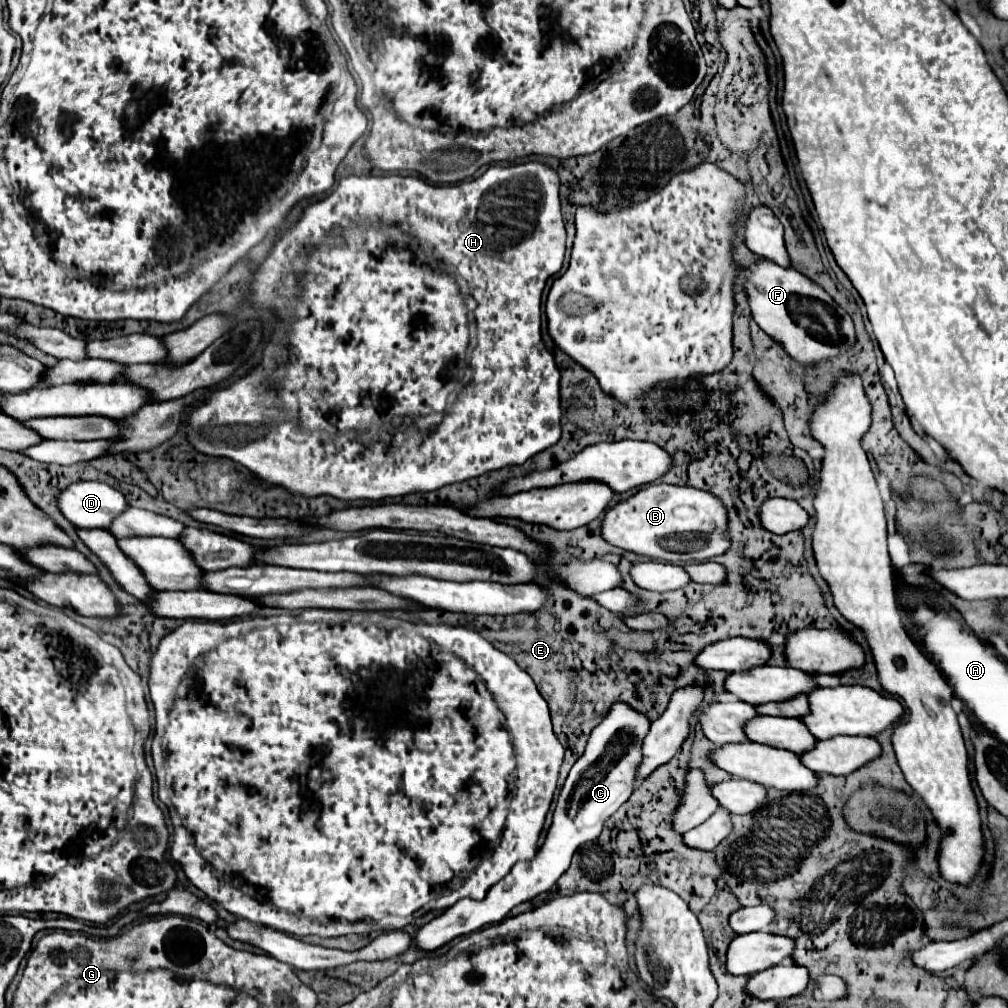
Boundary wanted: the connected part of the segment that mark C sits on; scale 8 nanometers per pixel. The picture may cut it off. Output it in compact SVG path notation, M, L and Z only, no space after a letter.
M623 702L613 704L607 718L603 718L603 722L591 732L585 754L571 768L553 812L553 824L537 856L533 860L515 864L509 876L505 876L499 884L495 884L495 888L491 888L491 892L487 892L485 900L477 902L463 898L453 908L447 908L441 916L421 926L415 932L411 946L423 952L433 952L449 944L453 938L467 936L475 930L485 928L487 924L501 922L517 904L533 900L541 892L551 890L559 876L569 868L575 850L581 844L595 840L601 834L607 816L617 812L619 806L629 800L635 788L635 764L639 764L647 728L649 724L645 716L639 716L639 712L627 708L627 704Z

